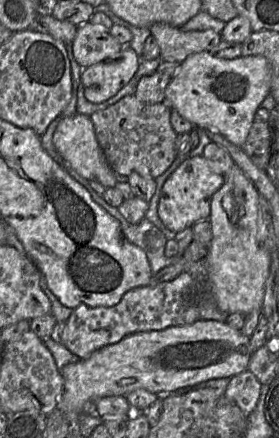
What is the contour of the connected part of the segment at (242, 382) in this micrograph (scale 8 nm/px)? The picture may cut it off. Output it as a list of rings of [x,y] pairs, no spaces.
[[[248,369],[230,378],[224,395],[229,401],[236,404],[246,416],[249,416],[258,403],[261,386],[262,384]]]

